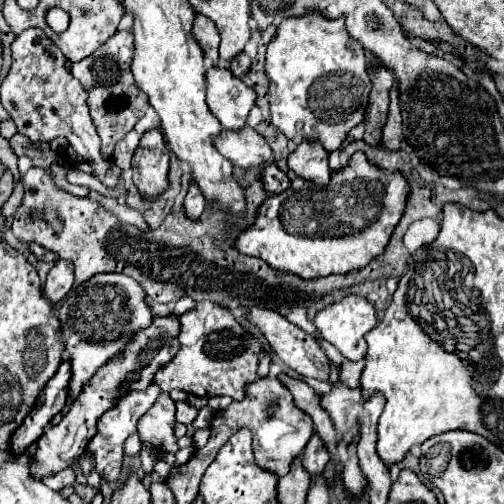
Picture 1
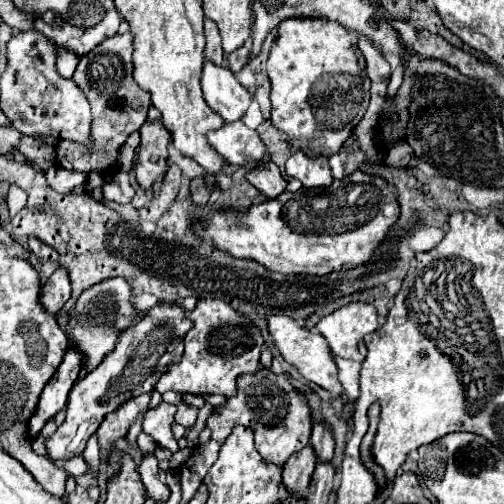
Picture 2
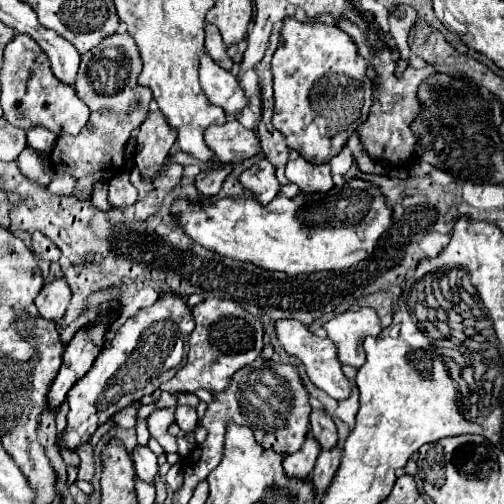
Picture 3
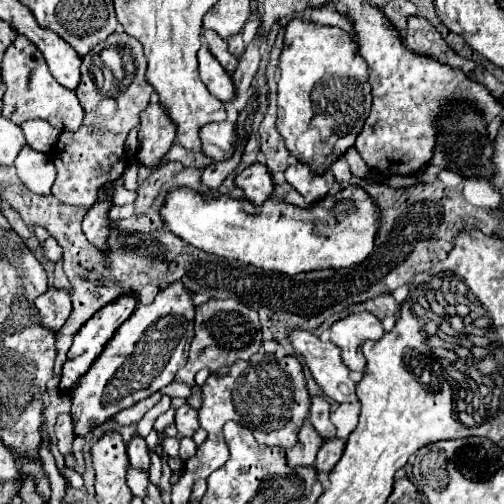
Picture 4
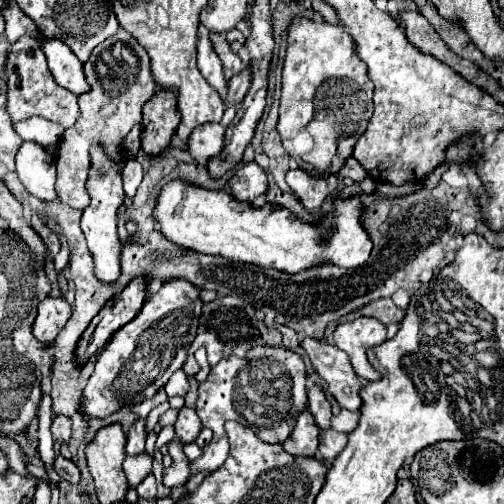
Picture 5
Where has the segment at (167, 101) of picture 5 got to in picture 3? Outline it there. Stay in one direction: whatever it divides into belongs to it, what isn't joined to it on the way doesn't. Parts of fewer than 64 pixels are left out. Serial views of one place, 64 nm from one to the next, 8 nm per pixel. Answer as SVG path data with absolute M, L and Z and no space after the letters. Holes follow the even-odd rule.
M150 112L144 124L140 126L136 140L138 140L138 146L136 146L134 162L140 164L138 170L142 178L152 180L166 162L168 150L176 140L176 130L168 128L160 112Z

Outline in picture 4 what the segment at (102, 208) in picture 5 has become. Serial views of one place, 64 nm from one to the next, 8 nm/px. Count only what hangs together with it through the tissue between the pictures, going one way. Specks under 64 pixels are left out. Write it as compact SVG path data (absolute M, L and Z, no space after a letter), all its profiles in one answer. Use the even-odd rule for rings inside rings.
M112 182L104 184L104 190L106 190L106 196L108 200L106 202L96 202L88 214L84 216L84 222L82 222L82 230L84 234L88 236L88 240L92 240L94 246L98 248L106 248L106 236L108 236L108 208L112 206L112 194L110 194L110 186Z

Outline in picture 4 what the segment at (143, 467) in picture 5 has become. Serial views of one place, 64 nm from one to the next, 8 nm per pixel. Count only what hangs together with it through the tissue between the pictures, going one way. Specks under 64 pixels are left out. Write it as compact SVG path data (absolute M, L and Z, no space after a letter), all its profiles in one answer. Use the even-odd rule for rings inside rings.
M128 468L128 486L132 494L138 498L146 498L148 494L148 472L140 472L138 468Z

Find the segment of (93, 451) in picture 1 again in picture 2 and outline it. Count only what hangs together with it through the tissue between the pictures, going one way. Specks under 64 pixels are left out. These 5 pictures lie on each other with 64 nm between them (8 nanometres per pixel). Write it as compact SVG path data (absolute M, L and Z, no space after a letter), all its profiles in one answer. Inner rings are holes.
M152 392L134 396L134 398L126 400L116 412L110 412L102 420L102 424L96 432L98 446L100 446L102 452L112 452L114 450L114 442L118 442L120 438L124 438L128 434L128 430L138 420L138 416L148 410L150 400L152 400Z

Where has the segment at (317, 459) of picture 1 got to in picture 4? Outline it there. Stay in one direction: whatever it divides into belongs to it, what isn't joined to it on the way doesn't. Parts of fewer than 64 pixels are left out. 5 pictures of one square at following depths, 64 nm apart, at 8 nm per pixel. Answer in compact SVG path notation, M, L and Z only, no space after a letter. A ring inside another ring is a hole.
M312 398L312 408L310 408L310 424L314 430L320 434L322 440L332 440L336 438L336 426L330 422L330 412L328 412L328 402L324 398Z

